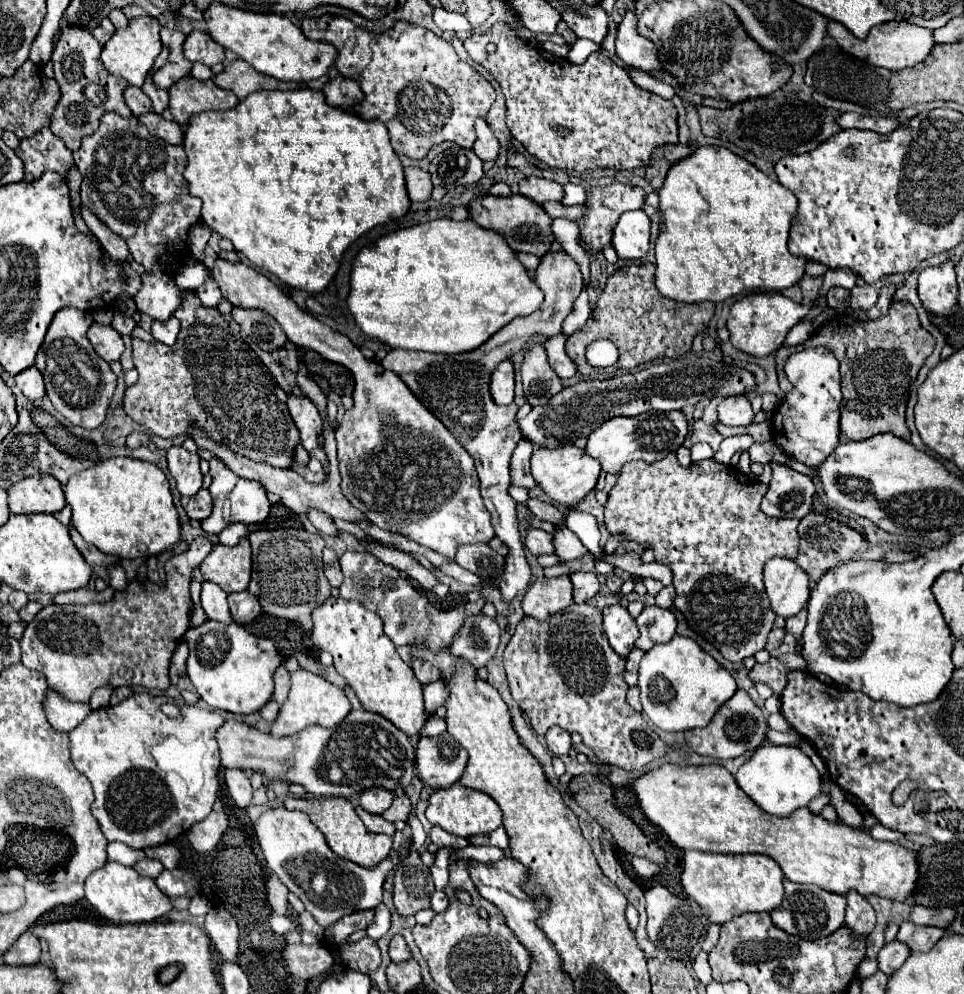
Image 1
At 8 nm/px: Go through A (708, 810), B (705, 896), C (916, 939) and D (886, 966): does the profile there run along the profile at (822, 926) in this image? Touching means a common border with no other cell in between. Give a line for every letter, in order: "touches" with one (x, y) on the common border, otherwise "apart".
A: touches (814, 885)
B: touches (782, 897)
C: apart
D: apart

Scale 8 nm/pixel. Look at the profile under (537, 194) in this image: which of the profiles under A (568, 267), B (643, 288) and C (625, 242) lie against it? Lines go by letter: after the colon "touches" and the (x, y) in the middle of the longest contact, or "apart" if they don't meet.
A: apart
B: apart
C: apart

